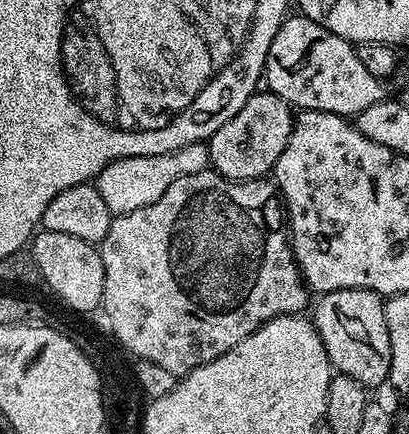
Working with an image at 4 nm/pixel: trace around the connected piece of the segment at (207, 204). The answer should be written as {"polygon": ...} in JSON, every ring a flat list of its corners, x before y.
{"polygon":[[212,168,203,172,195,172,191,176,179,176,155,204,147,204,143,208,135,208,135,212,118,214,110,220,107,234,99,243,101,259,103,260,103,296,101,306,109,317,109,326,113,334,138,359,159,364,167,371,184,376,190,374,195,368,223,356,223,352,231,352,239,340,247,340,251,332,255,332,271,319,284,314,301,314,304,306,308,304,310,291,307,289,301,270,293,258,293,247,287,229,287,211,285,203,274,183,265,178,252,178,250,182,233,182,230,178,217,174]]}

